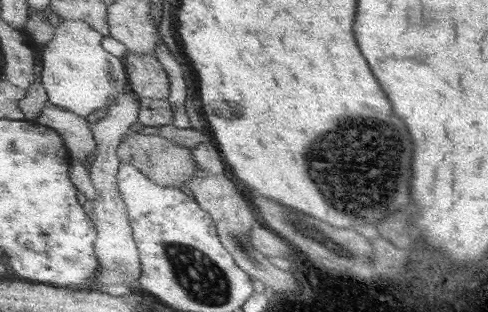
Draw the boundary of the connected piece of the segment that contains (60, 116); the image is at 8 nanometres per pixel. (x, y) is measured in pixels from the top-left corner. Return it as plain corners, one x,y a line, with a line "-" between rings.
49,102
36,122
54,128
63,136
74,162
83,163
93,153
98,156
94,124
82,116

